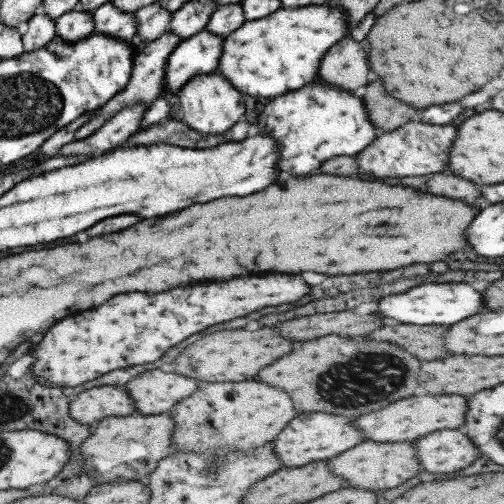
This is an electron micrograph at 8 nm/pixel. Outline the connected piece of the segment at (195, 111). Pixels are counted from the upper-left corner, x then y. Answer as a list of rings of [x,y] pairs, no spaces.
[[[216,72],[191,76],[177,92],[177,100],[183,113],[182,122],[195,132],[205,135],[221,135],[238,121],[243,120],[248,102],[223,76]]]

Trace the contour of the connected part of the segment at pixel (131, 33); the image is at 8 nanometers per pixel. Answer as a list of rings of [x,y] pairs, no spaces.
[[[111,2],[101,4],[91,11],[95,34],[103,34],[117,40],[136,40],[135,14],[119,12]]]

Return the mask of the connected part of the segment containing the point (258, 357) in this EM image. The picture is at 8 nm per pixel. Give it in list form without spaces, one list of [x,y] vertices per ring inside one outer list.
[[[261,328],[255,332],[223,330],[211,336],[203,336],[191,346],[183,348],[173,360],[173,372],[187,378],[195,378],[199,383],[241,382],[241,380],[249,380],[251,376],[257,374],[259,368],[271,364],[275,358],[287,354],[289,350],[291,350],[291,342],[277,336],[269,328]]]

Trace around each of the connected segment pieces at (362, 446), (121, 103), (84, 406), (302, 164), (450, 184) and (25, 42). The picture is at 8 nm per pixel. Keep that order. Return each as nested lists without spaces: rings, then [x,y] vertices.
[[[413,441],[403,442],[363,442],[348,448],[345,452],[328,459],[327,470],[345,480],[351,488],[363,490],[381,490],[395,488],[417,474],[419,464],[415,460],[415,444]]]
[[[168,30],[157,36],[157,38],[151,40],[146,45],[139,47],[139,50],[133,58],[133,65],[131,65],[131,75],[125,88],[118,93],[115,93],[110,99],[100,106],[99,112],[96,112],[95,116],[91,116],[87,123],[84,123],[77,131],[73,132],[74,141],[82,140],[91,136],[95,130],[98,130],[109,118],[113,117],[121,108],[127,108],[127,106],[133,106],[133,104],[151,104],[157,97],[161,96],[161,90],[163,90],[163,69],[165,69],[165,61],[171,54],[171,51],[175,49],[175,45],[181,42],[175,34],[171,34]]]
[[[117,386],[83,388],[83,392],[69,401],[67,416],[79,424],[93,425],[103,416],[127,416],[137,412],[134,405]]]
[[[313,80],[301,90],[270,99],[257,116],[257,133],[269,133],[279,147],[277,169],[287,176],[305,176],[331,157],[354,156],[375,139],[361,98],[341,87]]]
[[[433,176],[425,182],[429,186],[429,192],[435,196],[445,196],[445,198],[453,198],[453,200],[461,200],[463,204],[471,204],[475,206],[479,196],[479,190],[475,184],[461,180],[457,176]]]
[[[40,9],[21,28],[21,42],[25,52],[45,47],[56,35],[55,20],[45,16]]]

